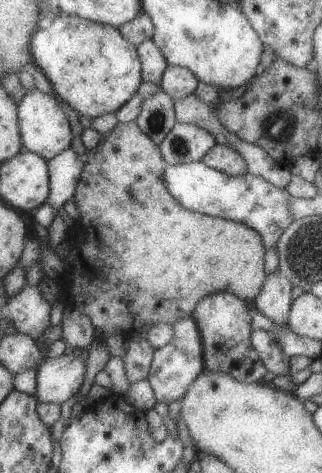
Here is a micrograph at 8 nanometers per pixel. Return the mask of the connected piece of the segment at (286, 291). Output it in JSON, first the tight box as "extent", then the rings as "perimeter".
{"extent":[255,270,292,324],"perimeter":[[[280,270],[267,274],[264,287],[255,299],[256,309],[275,324],[288,324],[292,302],[292,282],[288,282]]]}

